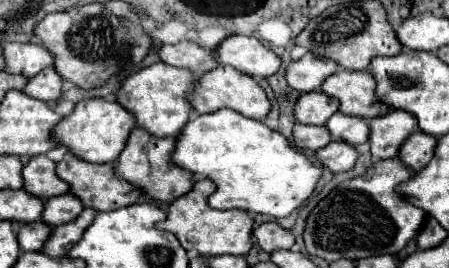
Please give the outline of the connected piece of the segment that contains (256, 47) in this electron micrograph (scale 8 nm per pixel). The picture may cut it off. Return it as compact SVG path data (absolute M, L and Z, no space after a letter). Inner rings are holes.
M250 35L226 37L216 49L216 59L220 61L220 65L232 65L234 69L256 79L274 75L282 63L270 47Z

